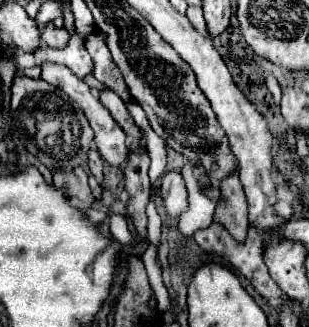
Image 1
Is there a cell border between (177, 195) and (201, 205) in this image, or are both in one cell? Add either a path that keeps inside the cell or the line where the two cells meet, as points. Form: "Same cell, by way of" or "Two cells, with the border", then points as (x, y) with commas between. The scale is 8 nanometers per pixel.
Two cells, with the border (176, 222), (178, 221), (179, 216), (188, 208), (188, 190), (186, 189), (185, 179), (181, 170)

